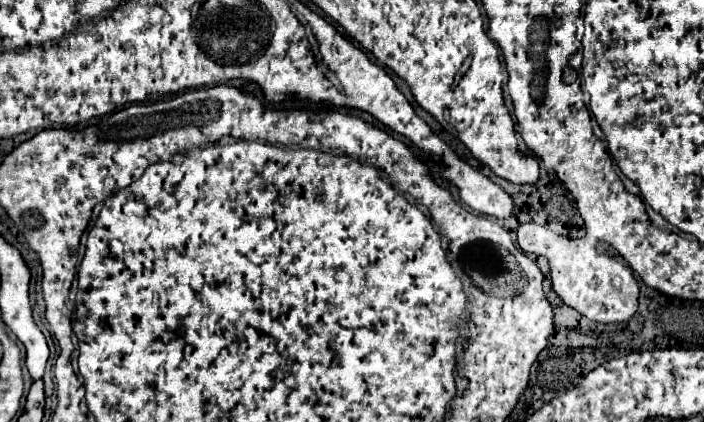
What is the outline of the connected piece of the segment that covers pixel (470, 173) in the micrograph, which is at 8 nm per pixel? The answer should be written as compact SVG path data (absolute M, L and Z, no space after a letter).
M445 164L443 176L461 190L461 200L475 212L493 218L515 216L515 206L509 194L469 164Z

